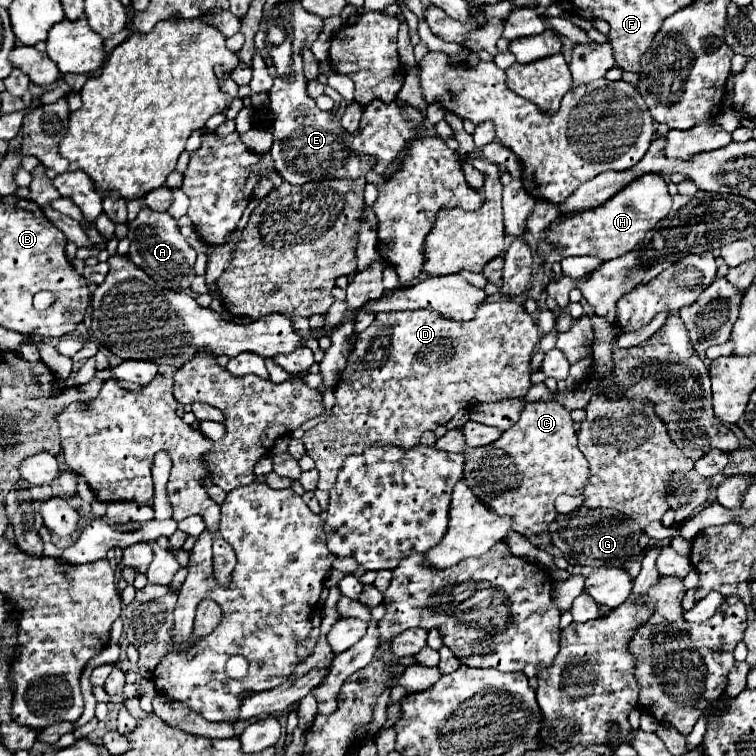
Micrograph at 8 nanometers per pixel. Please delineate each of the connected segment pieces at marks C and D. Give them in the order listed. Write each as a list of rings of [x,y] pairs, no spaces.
[[[558,401],[528,403],[520,421],[506,429],[500,439],[466,451],[464,481],[498,515],[510,515],[514,519],[512,529],[526,535],[536,547],[552,541],[548,515],[556,515],[556,497],[562,493],[580,495],[586,477],[588,463],[578,449],[570,411],[566,411]]]
[[[496,301],[496,303],[482,303],[478,309],[476,309],[476,315],[474,319],[470,321],[452,321],[452,319],[444,319],[440,313],[434,313],[434,311],[398,311],[398,313],[384,313],[384,317],[376,317],[372,321],[372,325],[362,331],[358,337],[356,337],[356,343],[354,343],[354,349],[348,357],[348,363],[346,363],[346,369],[342,371],[342,377],[340,377],[340,383],[336,385],[336,405],[332,407],[332,415],[322,423],[322,429],[318,429],[318,425],[310,431],[304,433],[302,437],[302,443],[306,447],[306,453],[314,459],[316,463],[316,469],[318,469],[318,489],[322,491],[330,491],[334,485],[336,485],[336,477],[338,477],[338,471],[340,467],[344,465],[344,459],[350,455],[350,453],[362,453],[364,449],[368,449],[370,445],[398,445],[402,449],[408,449],[408,447],[414,447],[420,443],[420,435],[430,429],[434,431],[438,425],[446,425],[460,409],[468,409],[472,407],[474,403],[494,403],[494,401],[502,401],[502,399],[514,399],[514,397],[522,397],[526,395],[526,391],[532,387],[530,383],[530,359],[532,359],[532,351],[536,347],[536,343],[540,341],[542,333],[538,331],[536,327],[536,321],[532,319],[530,313],[526,313],[526,309],[516,303],[516,301]]]

